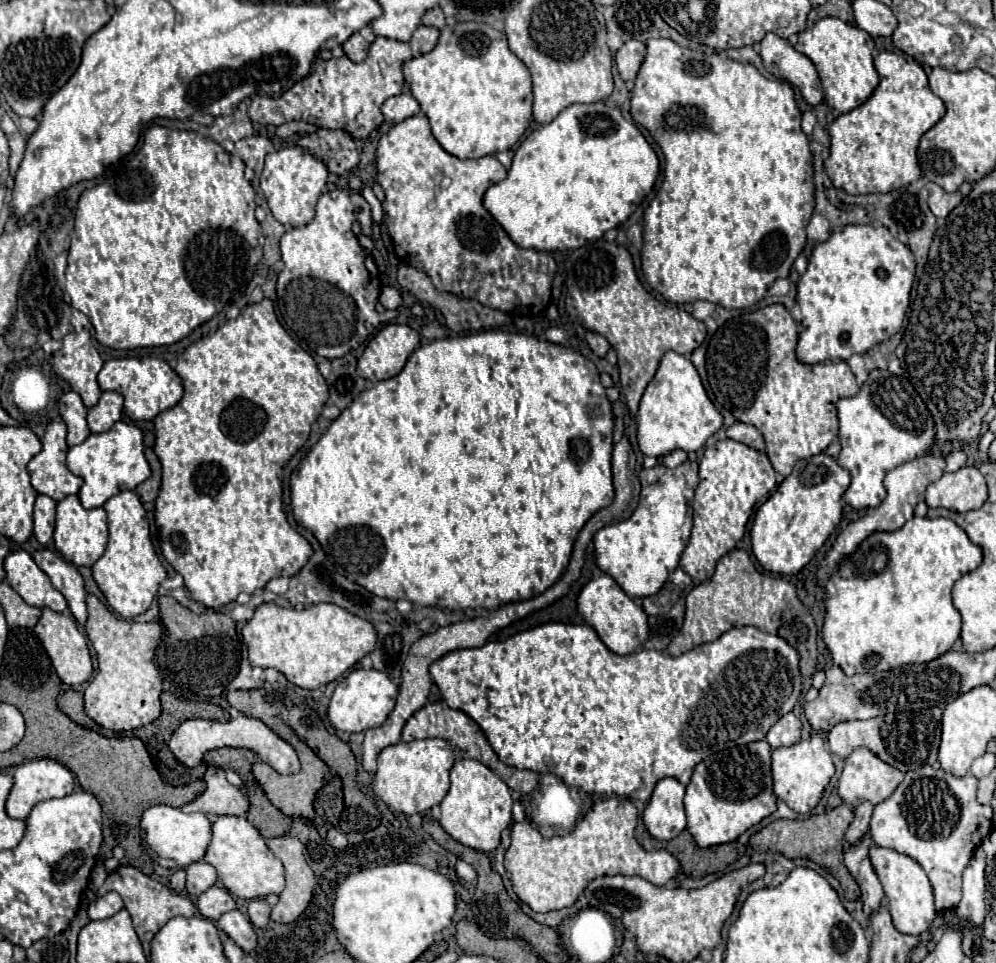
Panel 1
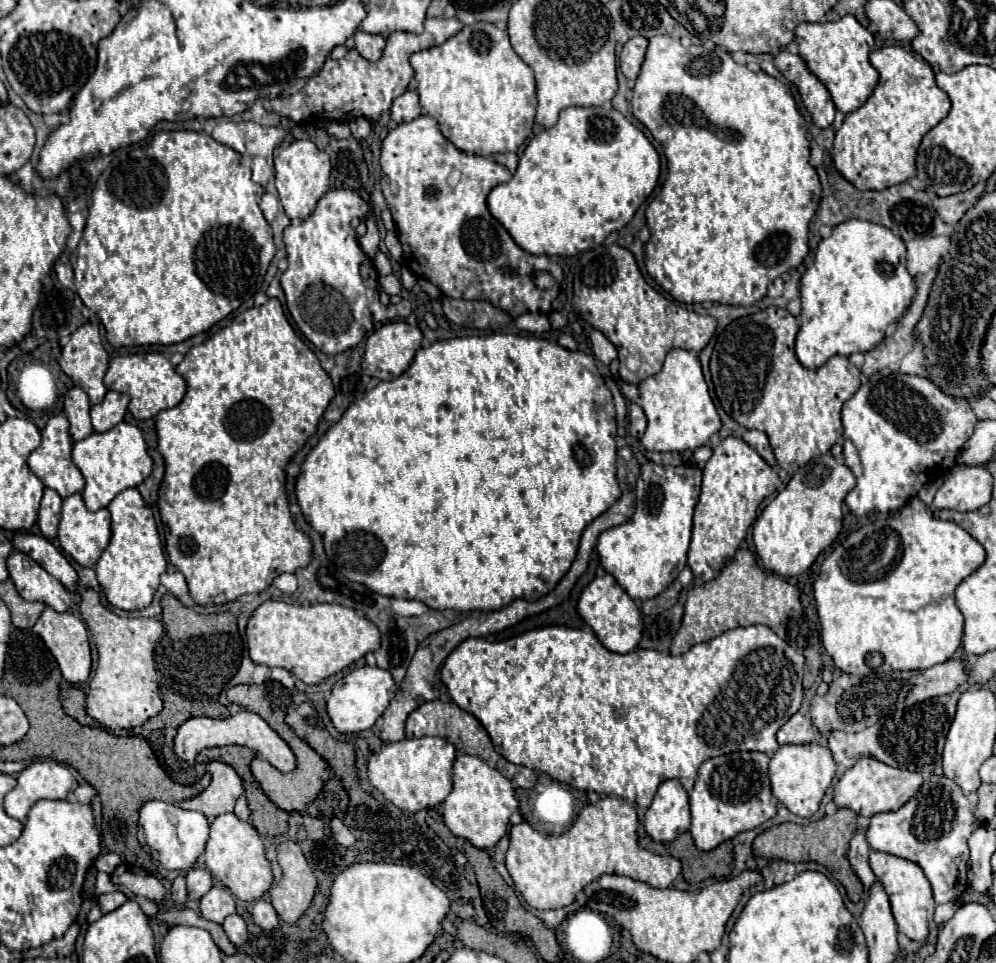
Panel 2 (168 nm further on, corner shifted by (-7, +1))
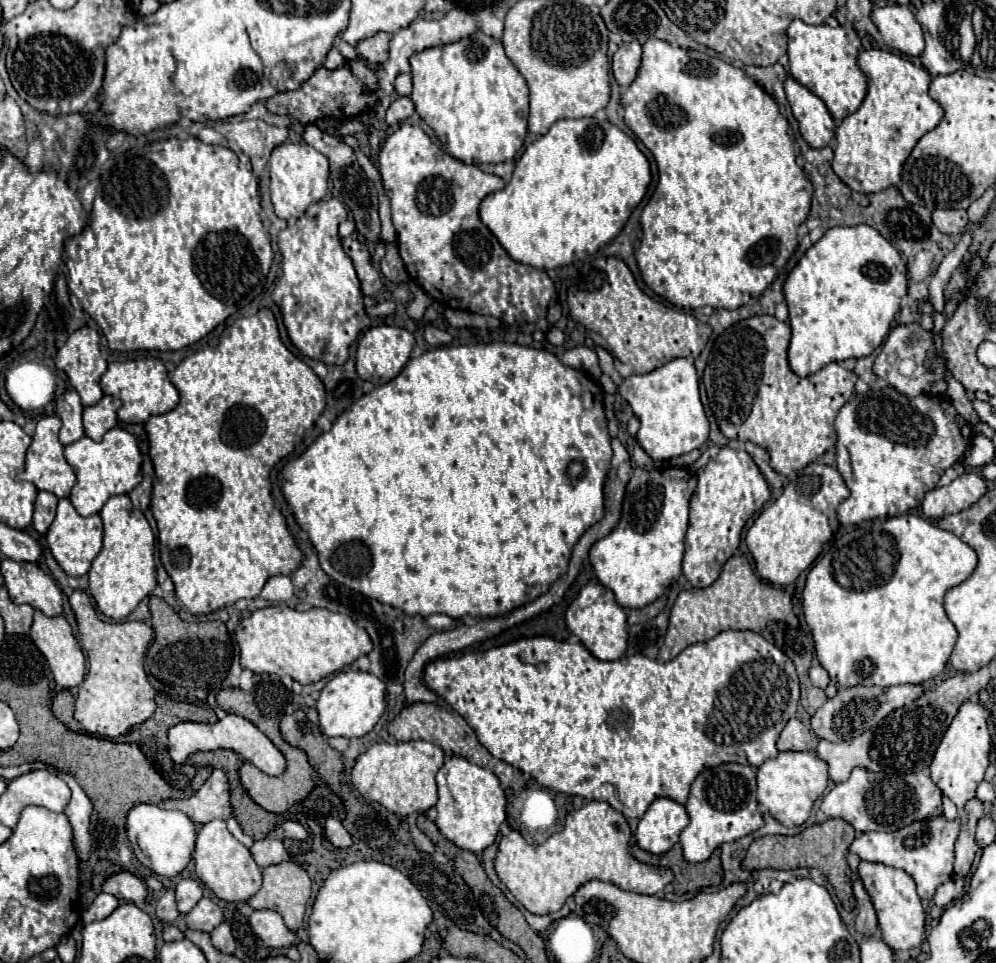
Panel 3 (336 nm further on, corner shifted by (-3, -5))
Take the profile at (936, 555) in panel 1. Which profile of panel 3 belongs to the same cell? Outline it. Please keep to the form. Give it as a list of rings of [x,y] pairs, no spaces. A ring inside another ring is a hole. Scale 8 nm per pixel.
[[[898,515],[898,517],[890,517],[886,521],[870,521],[858,525],[852,533],[846,533],[838,539],[832,539],[826,549],[822,551],[822,557],[816,561],[816,565],[812,567],[812,571],[808,573],[806,579],[806,587],[802,593],[802,605],[804,605],[804,619],[810,627],[810,631],[814,633],[814,645],[816,645],[816,657],[820,661],[820,665],[828,671],[830,679],[834,679],[836,683],[840,683],[842,687],[852,687],[852,685],[880,685],[880,687],[890,687],[890,685],[904,685],[904,683],[926,683],[930,679],[934,679],[936,675],[940,675],[944,671],[944,665],[954,649],[956,643],[956,627],[952,625],[952,621],[948,619],[946,611],[944,611],[944,595],[948,589],[960,585],[962,581],[966,581],[972,571],[978,565],[978,557],[974,553],[972,547],[968,547],[960,537],[956,537],[950,531],[944,531],[940,527],[936,527],[932,521],[920,517],[920,515]]]

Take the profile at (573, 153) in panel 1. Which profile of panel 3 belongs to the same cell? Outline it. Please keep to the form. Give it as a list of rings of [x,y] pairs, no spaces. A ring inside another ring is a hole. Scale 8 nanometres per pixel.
[[[594,117],[562,119],[556,121],[546,135],[526,147],[516,161],[510,183],[482,201],[480,219],[514,261],[542,271],[556,269],[586,259],[612,241],[628,221],[630,213],[644,199],[648,185],[650,163],[630,135],[610,121],[598,121]]]

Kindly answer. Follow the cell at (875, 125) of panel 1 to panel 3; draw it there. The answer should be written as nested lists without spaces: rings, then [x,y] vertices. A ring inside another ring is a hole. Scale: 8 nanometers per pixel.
[[[870,49],[858,57],[868,77],[868,95],[860,109],[848,115],[836,129],[834,173],[858,193],[878,193],[900,183],[902,165],[922,135],[932,131],[944,117],[942,107],[928,95],[932,81],[924,67],[890,51]]]

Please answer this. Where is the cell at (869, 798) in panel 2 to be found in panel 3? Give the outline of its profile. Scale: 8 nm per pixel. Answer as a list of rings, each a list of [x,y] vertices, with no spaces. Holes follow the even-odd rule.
[[[856,767],[848,781],[834,785],[834,789],[824,795],[820,809],[826,817],[840,817],[848,821],[856,831],[898,831],[912,821],[940,815],[942,791],[922,771],[900,775],[900,779],[890,779],[884,773]]]

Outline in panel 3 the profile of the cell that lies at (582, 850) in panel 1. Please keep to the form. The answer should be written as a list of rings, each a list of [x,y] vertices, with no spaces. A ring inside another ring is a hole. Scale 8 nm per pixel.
[[[590,801],[580,811],[566,817],[564,829],[550,835],[542,845],[530,845],[520,831],[500,839],[496,855],[496,873],[510,893],[534,915],[548,915],[560,911],[570,895],[592,879],[608,881],[624,891],[654,895],[674,881],[670,869],[640,863],[628,853],[630,827],[622,813],[604,801]]]

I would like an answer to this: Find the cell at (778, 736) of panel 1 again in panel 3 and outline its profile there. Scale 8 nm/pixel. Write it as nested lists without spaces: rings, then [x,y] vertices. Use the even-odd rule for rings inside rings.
[[[790,719],[780,733],[778,751],[812,751],[814,735],[798,719]]]

